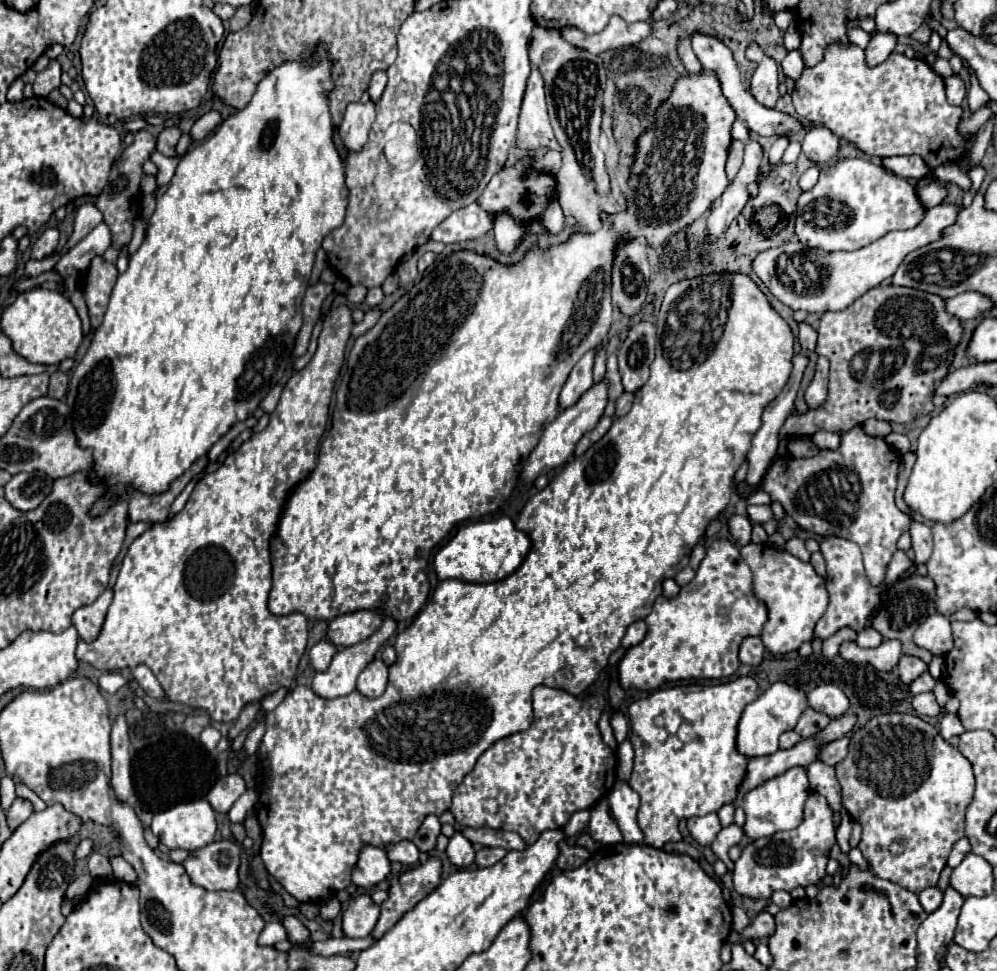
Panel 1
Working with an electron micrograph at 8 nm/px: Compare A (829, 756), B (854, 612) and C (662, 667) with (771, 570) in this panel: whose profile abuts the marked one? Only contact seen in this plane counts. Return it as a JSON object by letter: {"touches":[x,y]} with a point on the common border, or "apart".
{"A":"apart","B":{"touches":[825,609]},"C":{"touches":[754,590]}}

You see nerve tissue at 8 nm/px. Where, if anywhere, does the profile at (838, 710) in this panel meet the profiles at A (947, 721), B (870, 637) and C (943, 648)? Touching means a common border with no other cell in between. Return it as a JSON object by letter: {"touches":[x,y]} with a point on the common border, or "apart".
{"A":"apart","B":"apart","C":"apart"}

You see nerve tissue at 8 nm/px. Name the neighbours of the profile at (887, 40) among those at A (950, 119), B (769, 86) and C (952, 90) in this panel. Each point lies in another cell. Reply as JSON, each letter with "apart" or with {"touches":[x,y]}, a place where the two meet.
{"A":{"touches":[876,64]},"B":"apart","C":"apart"}

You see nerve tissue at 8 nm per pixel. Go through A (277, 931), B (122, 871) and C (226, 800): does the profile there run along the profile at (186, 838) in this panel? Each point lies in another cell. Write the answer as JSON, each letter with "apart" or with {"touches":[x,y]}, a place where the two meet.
{"A":"apart","B":"apart","C":{"touches":[210,805]}}

